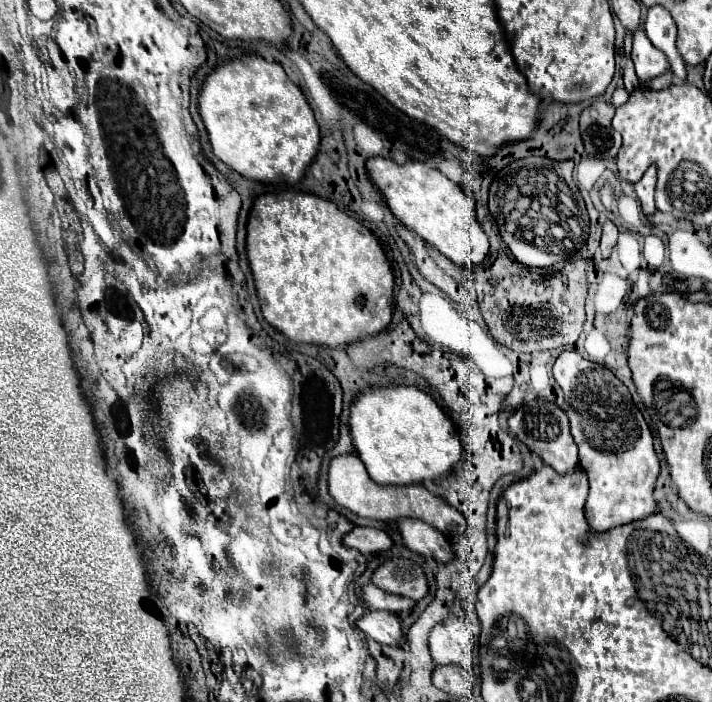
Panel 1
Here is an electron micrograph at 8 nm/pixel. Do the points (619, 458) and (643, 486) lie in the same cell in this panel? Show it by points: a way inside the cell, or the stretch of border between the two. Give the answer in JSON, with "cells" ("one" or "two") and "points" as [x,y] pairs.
{"cells":"one","points":[[637,469]]}

